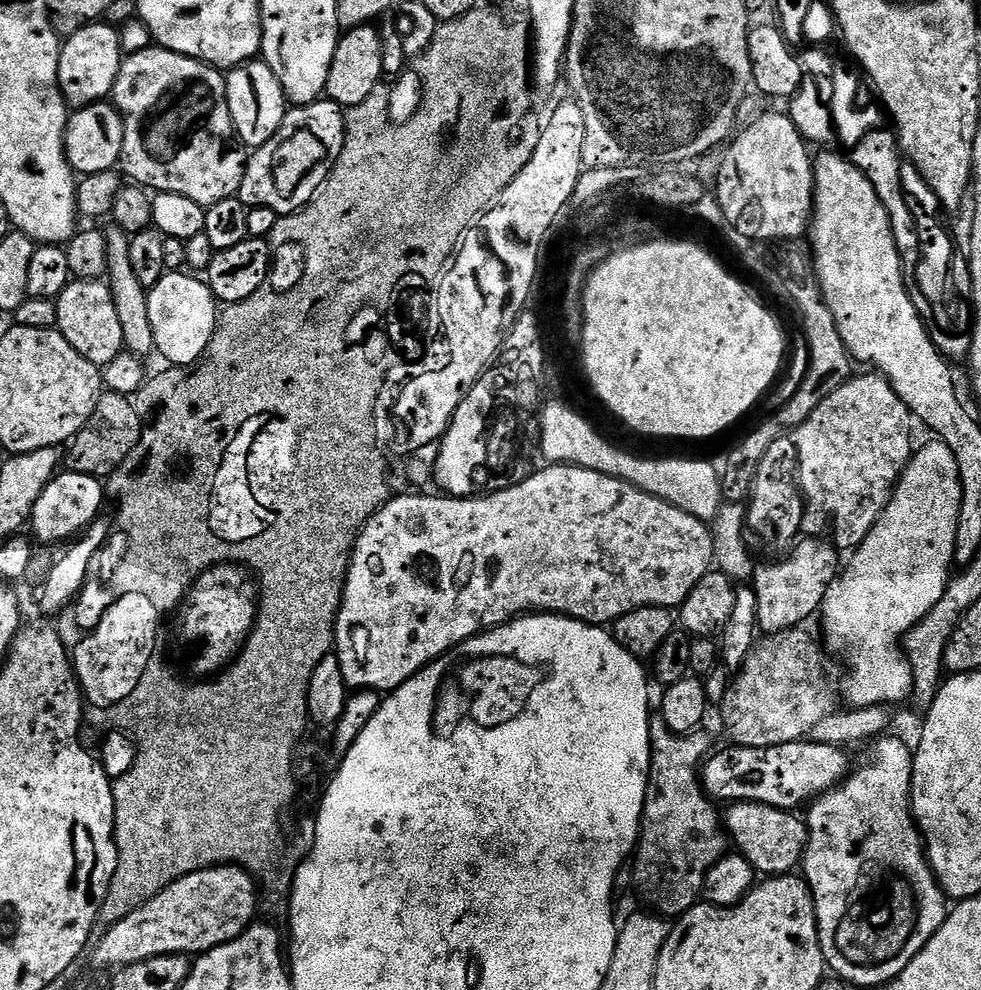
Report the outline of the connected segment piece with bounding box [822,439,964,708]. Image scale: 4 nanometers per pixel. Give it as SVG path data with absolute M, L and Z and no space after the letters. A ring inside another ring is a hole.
M933 439L931 443L913 451L907 468L896 481L892 501L884 508L868 537L851 553L852 565L839 573L830 589L830 599L822 608L824 632L828 635L829 646L840 652L852 652L852 669L844 680L844 696L854 708L892 705L911 697L912 666L904 654L902 641L919 620L934 610L948 589L950 573L953 571L952 559L956 556L960 535L964 481L960 479L960 467L950 446L938 439Z

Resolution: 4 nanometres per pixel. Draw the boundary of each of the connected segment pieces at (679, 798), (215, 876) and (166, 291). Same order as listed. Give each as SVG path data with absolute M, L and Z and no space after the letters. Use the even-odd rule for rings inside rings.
M656 714L653 715L650 722L650 742L652 743L652 765L650 766L650 774L648 775L648 793L646 794L646 802L644 803L644 822L640 825L640 839L634 853L634 861L631 865L632 883L635 891L640 891L640 896L649 904L653 913L659 914L664 918L679 918L688 912L701 899L704 891L704 883L706 882L707 872L722 859L730 848L730 837L726 831L726 825L722 819L721 809L714 803L711 796L704 790L701 776L701 768L709 755L710 747L708 748L708 740L701 734L681 734L679 732L671 732L666 726L664 717Z
M221 866L219 868L207 868L201 872L189 872L181 876L166 890L162 890L152 900L146 901L141 908L133 908L126 916L121 916L116 923L107 929L108 933L95 941L91 949L92 960L100 968L107 970L119 970L125 964L142 962L151 956L169 956L175 952L181 954L203 954L220 944L230 942L238 938L247 930L249 924L257 919L256 916L256 892L258 885L243 868L235 866Z
M184 270L168 272L154 287L147 289L147 294L156 352L164 355L172 366L194 363L206 350L218 323L218 301L207 283Z

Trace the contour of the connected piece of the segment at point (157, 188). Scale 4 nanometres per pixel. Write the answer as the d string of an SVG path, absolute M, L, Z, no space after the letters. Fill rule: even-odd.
M159 46L121 59L110 100L124 123L119 167L127 179L128 176L132 179L129 181L133 185L143 186L153 193L182 194L182 198L205 206L233 199L239 193L246 152L238 143L236 129L232 126L225 79L221 69Z

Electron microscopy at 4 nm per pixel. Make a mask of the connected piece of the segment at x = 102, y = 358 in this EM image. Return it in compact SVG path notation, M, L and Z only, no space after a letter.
M73 279L55 299L58 318L56 328L91 364L103 366L114 362L118 354L125 351L122 325L118 319L118 309L114 307L112 291L104 280Z

